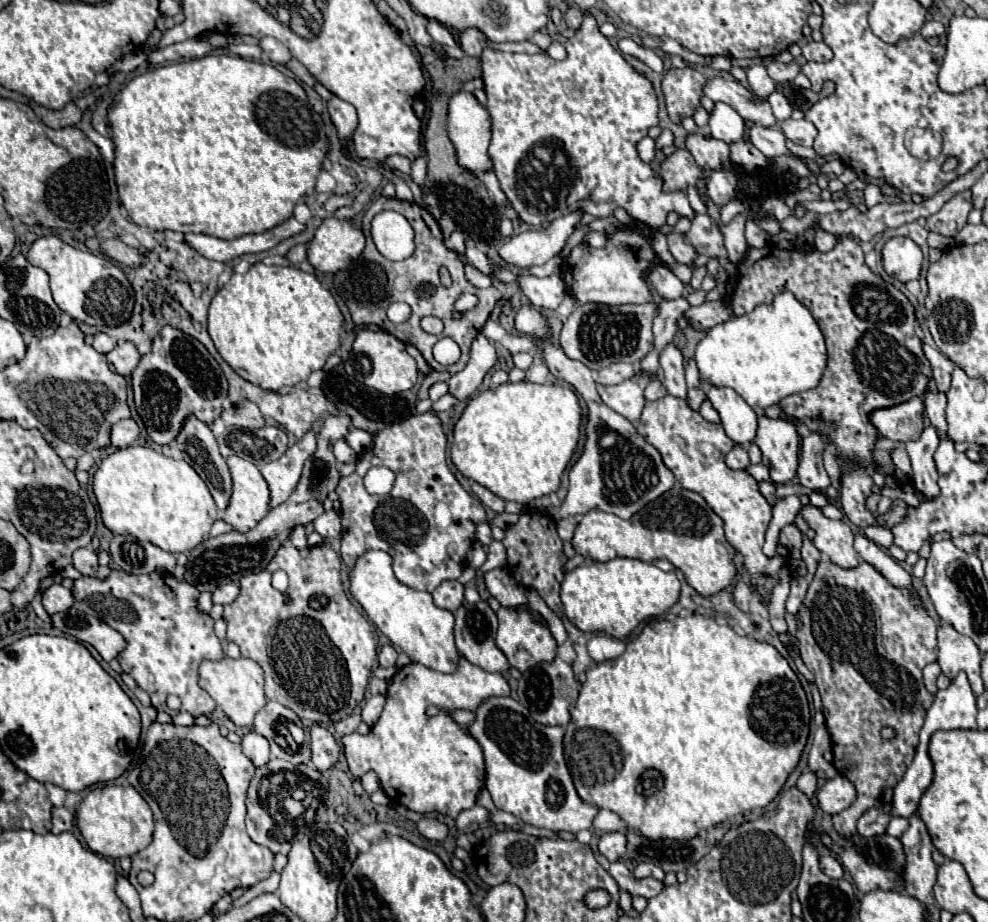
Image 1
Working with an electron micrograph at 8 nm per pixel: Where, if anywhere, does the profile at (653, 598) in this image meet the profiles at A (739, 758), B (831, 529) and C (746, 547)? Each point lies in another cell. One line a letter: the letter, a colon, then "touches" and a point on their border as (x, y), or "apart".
A: touches (652, 619)
B: apart
C: apart

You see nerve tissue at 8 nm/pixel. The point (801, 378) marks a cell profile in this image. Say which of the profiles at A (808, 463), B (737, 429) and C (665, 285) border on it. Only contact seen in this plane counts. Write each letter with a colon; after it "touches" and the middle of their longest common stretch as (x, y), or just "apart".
A: apart
B: touches (738, 394)
C: apart

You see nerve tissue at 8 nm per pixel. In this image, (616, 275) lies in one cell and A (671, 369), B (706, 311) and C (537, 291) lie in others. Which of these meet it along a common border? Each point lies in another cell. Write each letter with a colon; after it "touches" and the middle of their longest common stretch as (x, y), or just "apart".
A: apart
B: apart
C: touches (564, 283)

